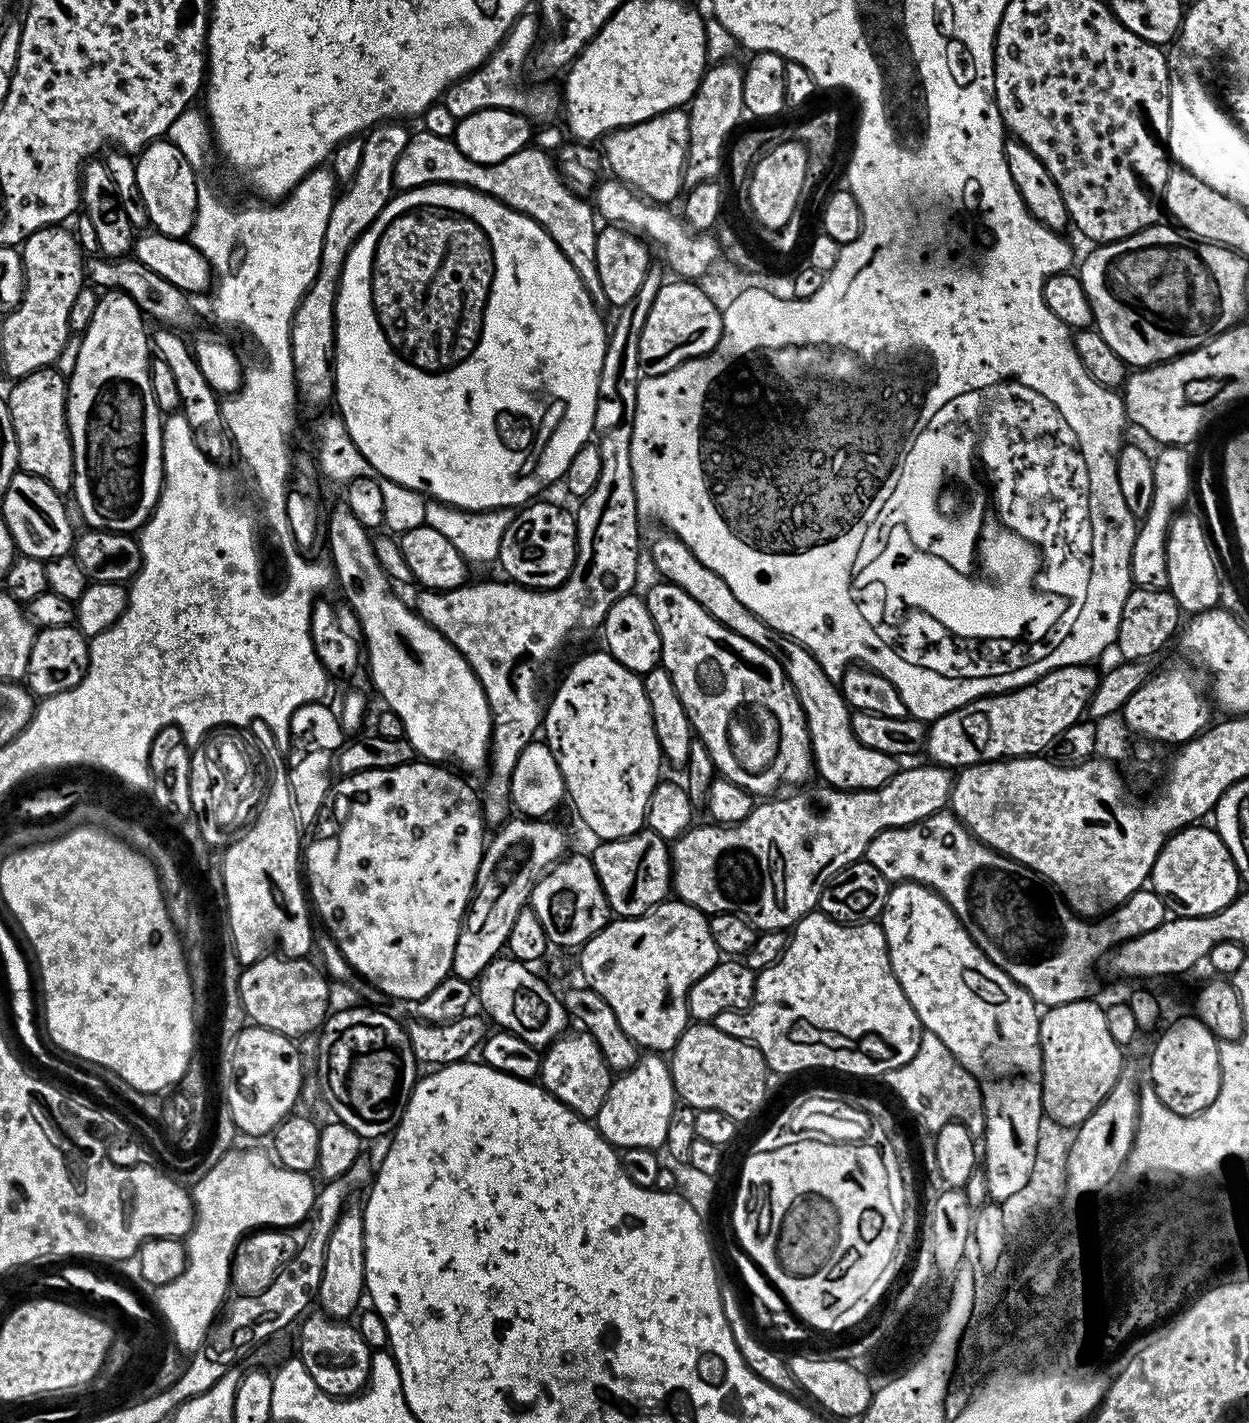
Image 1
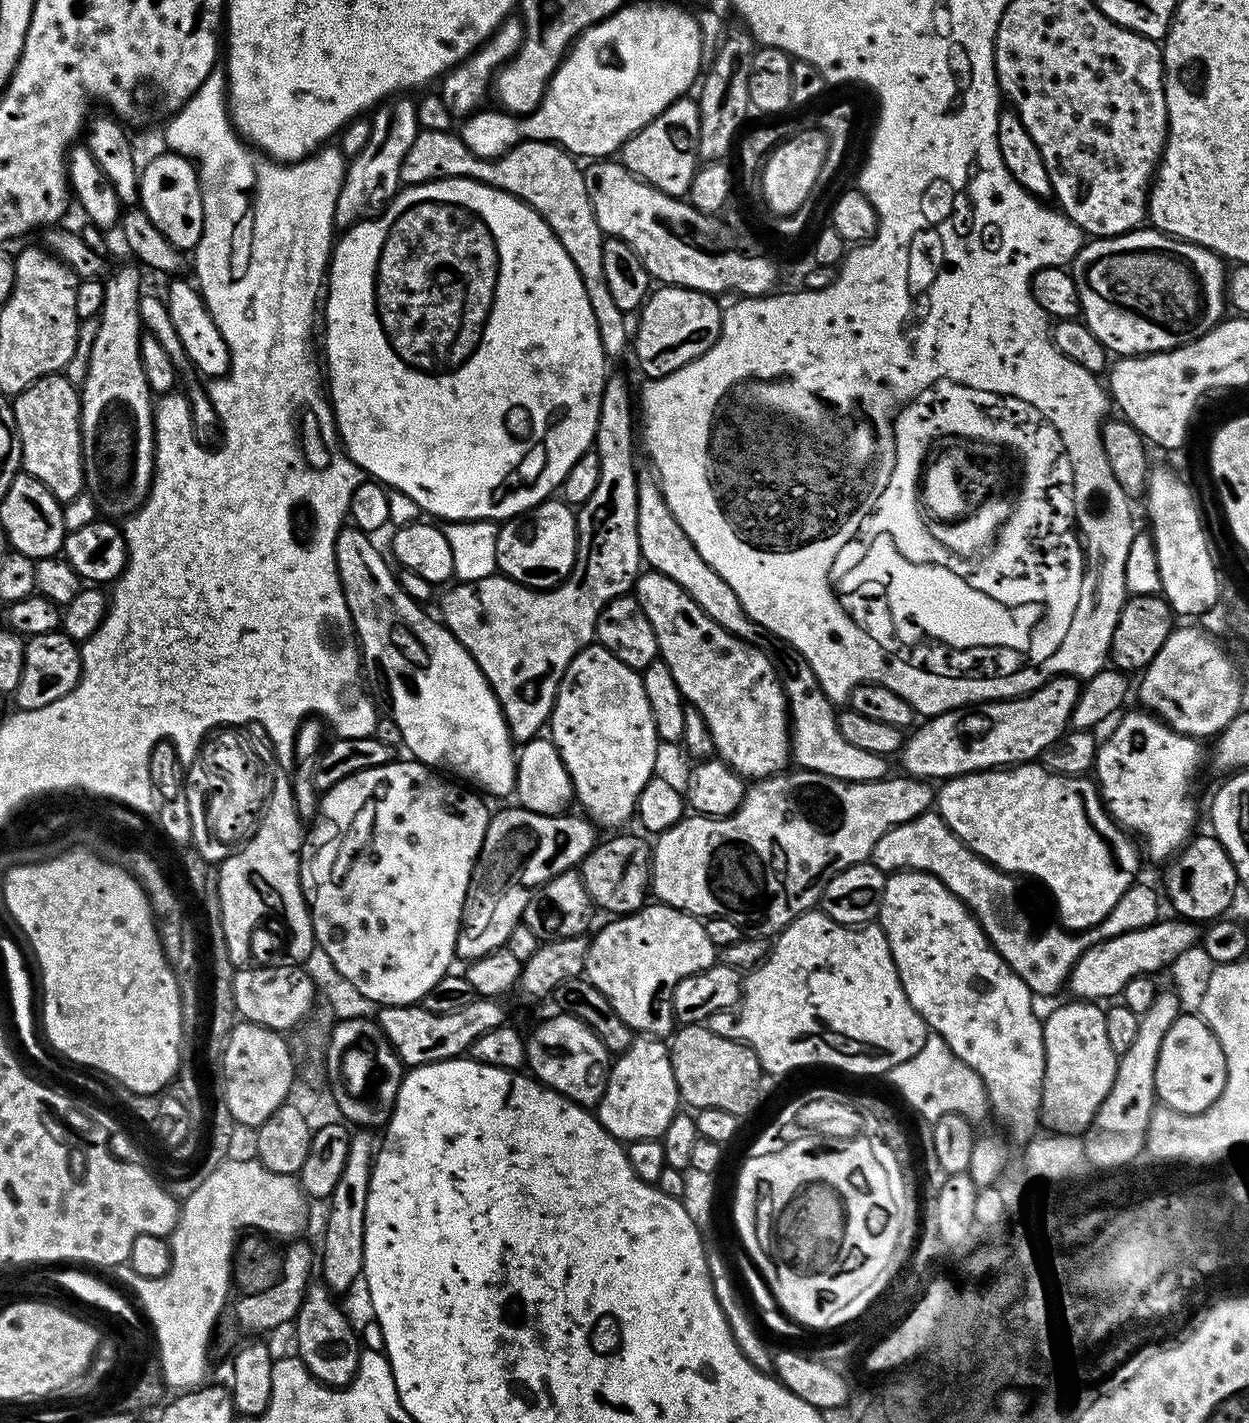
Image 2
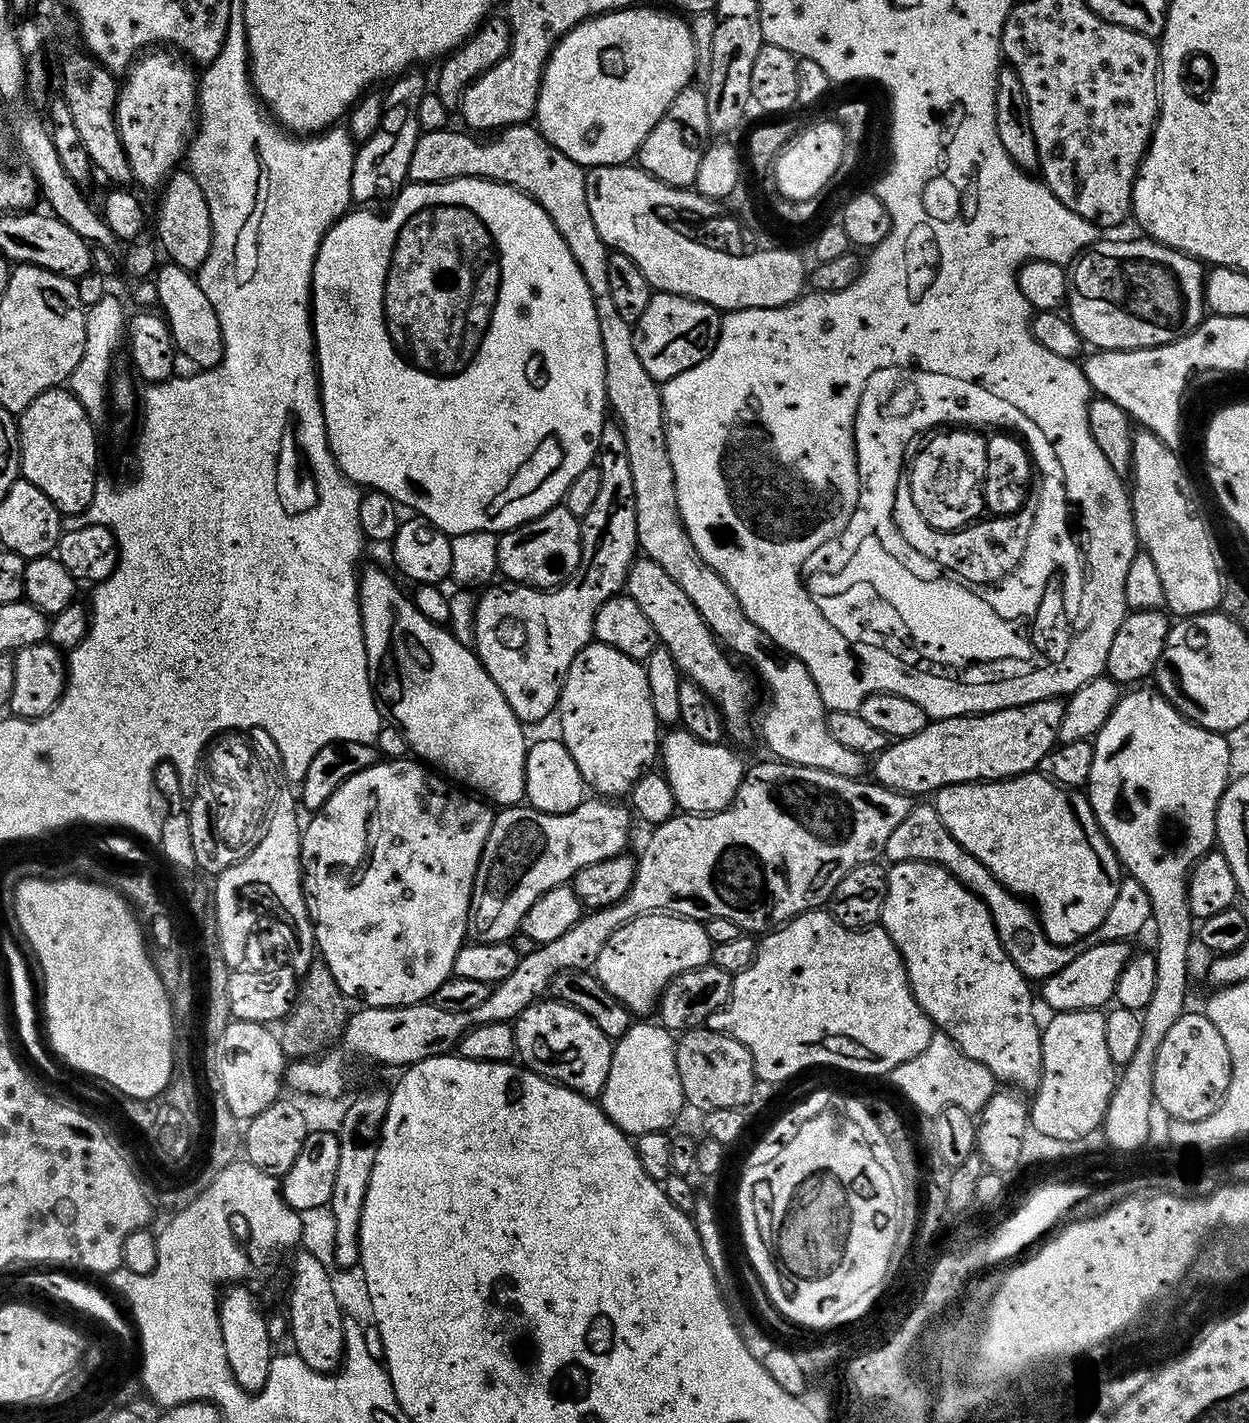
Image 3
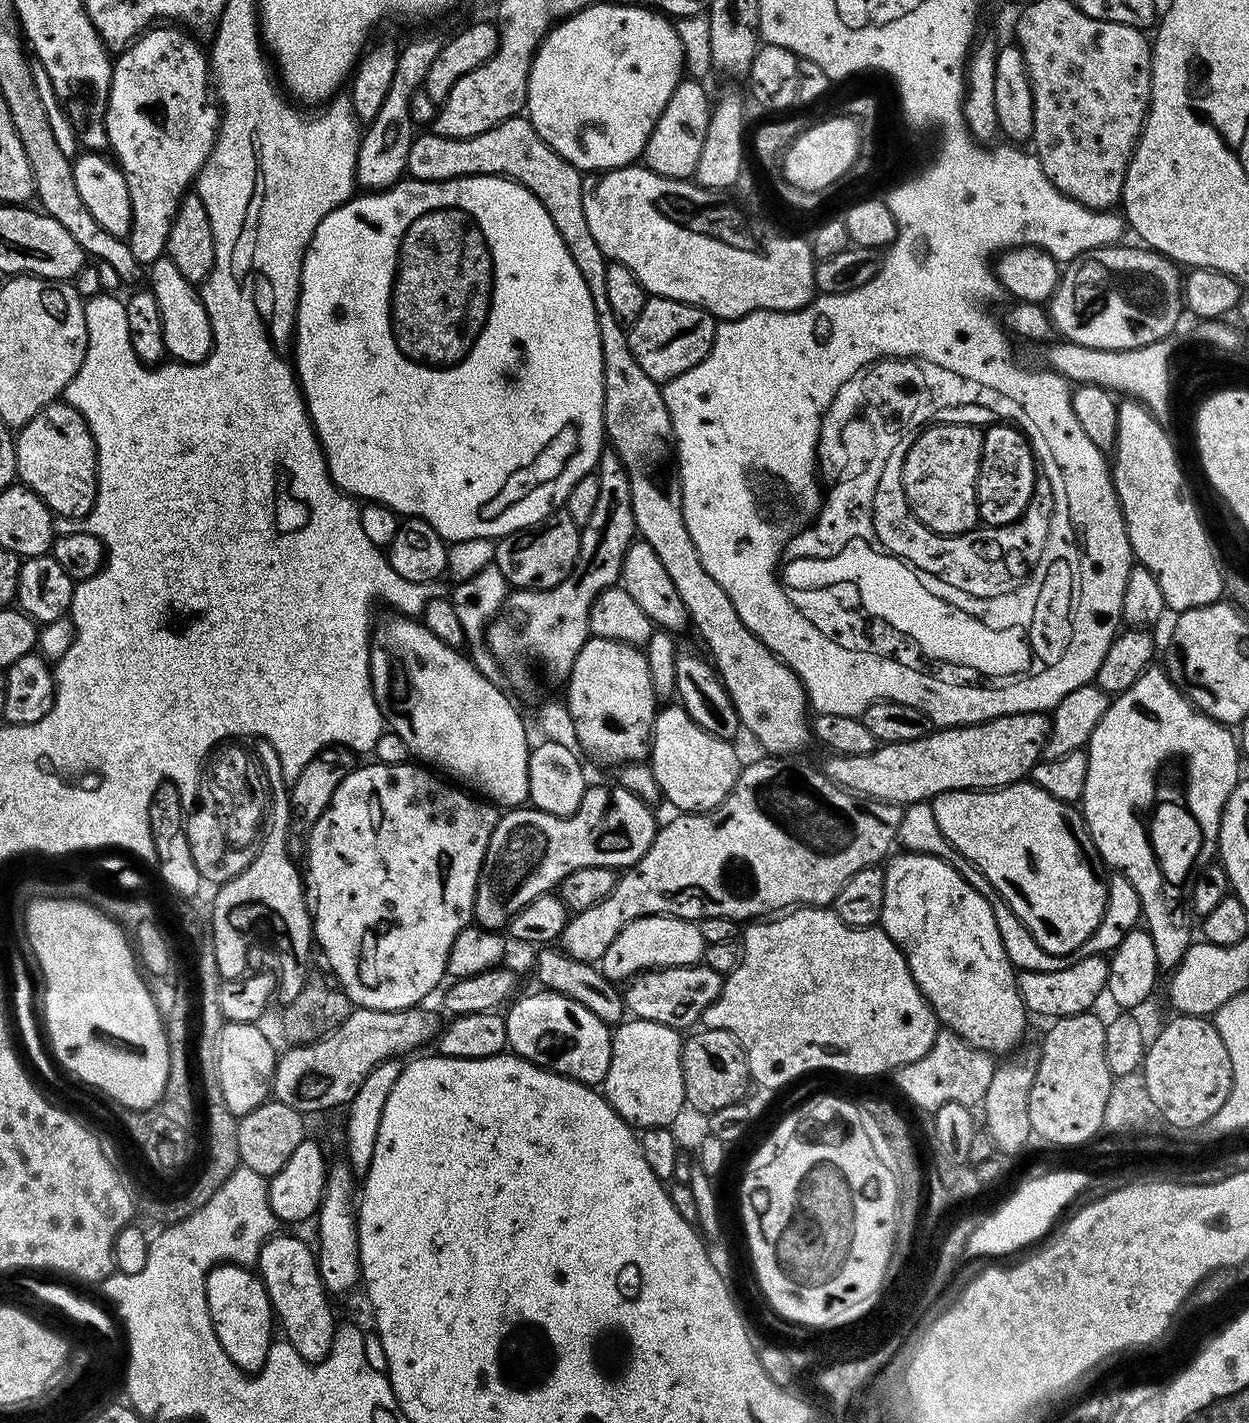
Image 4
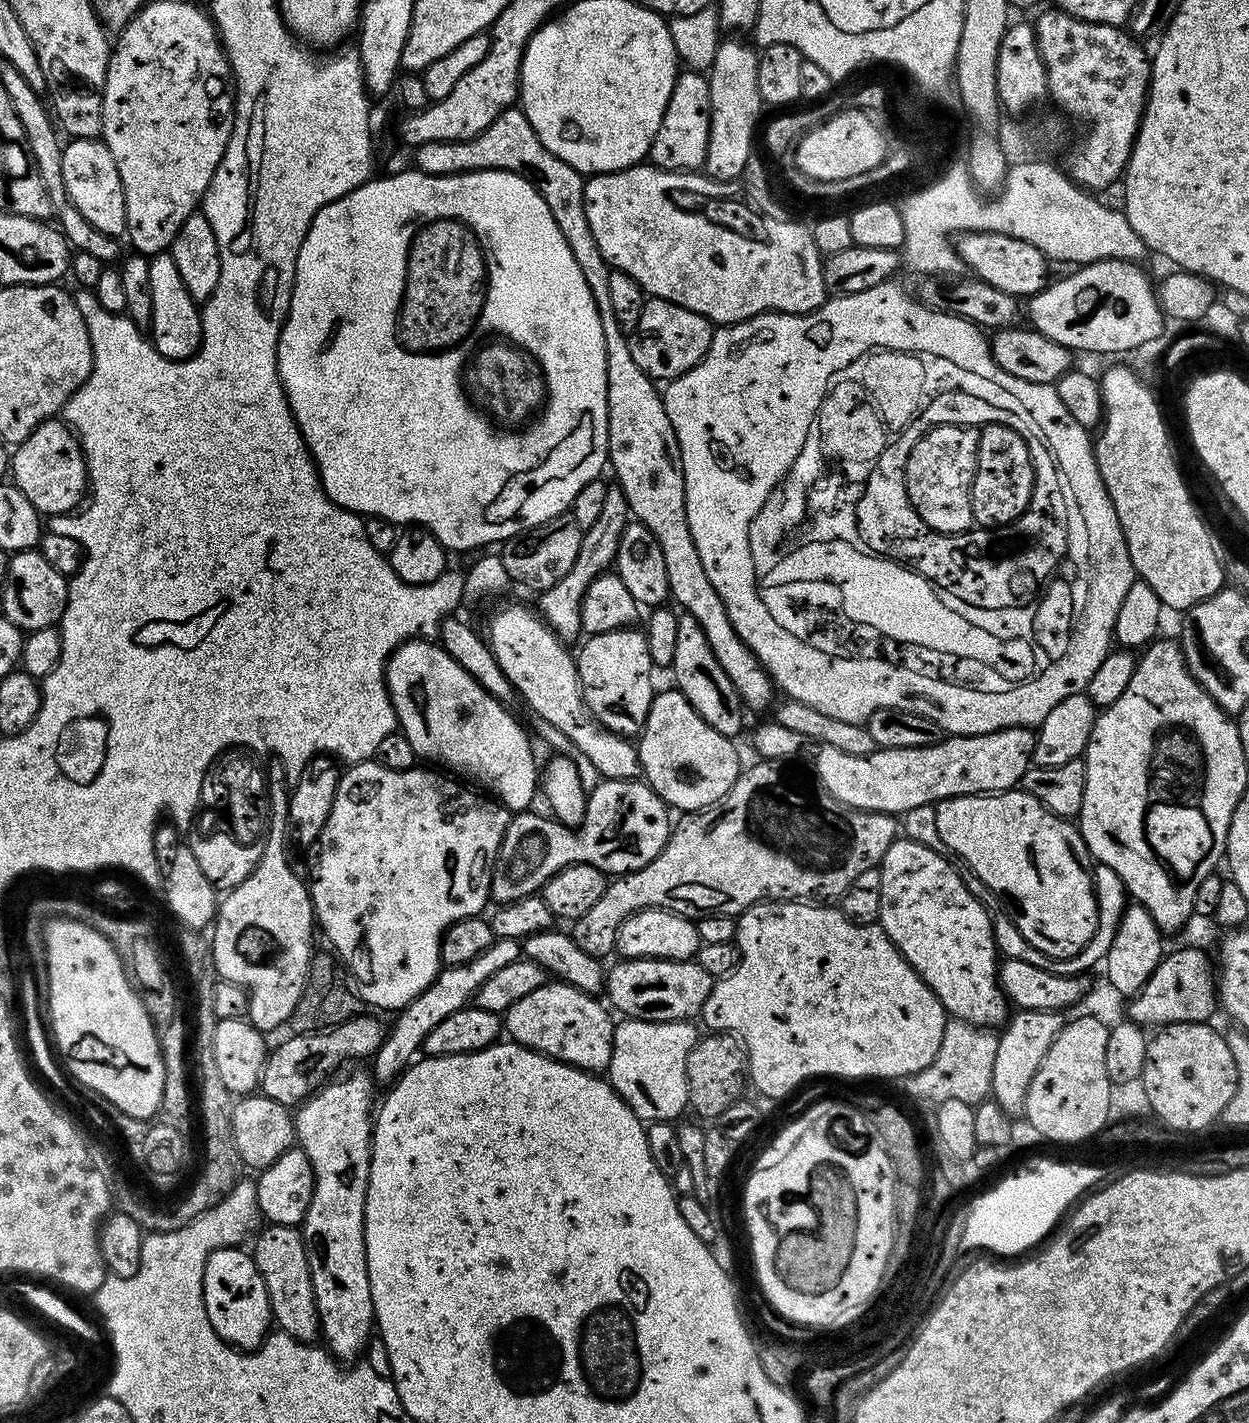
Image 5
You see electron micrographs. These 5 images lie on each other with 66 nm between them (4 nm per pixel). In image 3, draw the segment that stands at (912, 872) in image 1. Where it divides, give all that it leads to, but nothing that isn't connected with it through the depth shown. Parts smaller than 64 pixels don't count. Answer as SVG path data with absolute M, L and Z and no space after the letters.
M917 803L913 806L910 814L906 814L906 818L902 818L902 823L890 833L890 838L886 838L883 855L889 856L889 861L892 862L930 860L934 864L942 865L951 876L957 876L968 888L968 891L973 892L988 907L996 927L996 933L1006 954L1012 959L1014 966L1018 966L1018 970L1023 976L1028 977L1029 981L1043 982L1046 977L1053 976L1058 970L1062 970L1062 966L1071 962L1074 955L1073 949L1048 942L1037 913L1009 888L1003 888L1000 882L990 874L990 870L986 870L986 866L982 866L982 862L978 862L978 858L970 855L948 833L931 803Z

